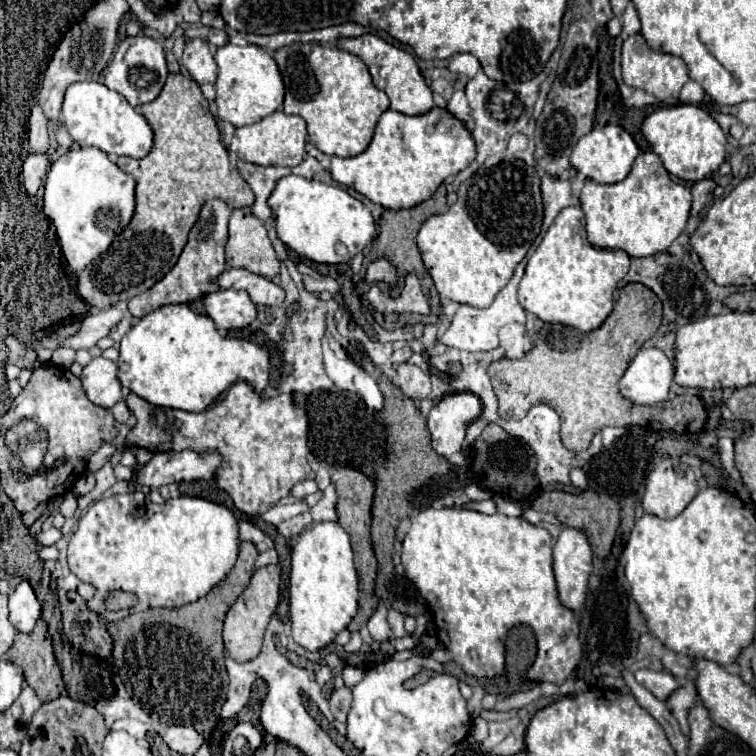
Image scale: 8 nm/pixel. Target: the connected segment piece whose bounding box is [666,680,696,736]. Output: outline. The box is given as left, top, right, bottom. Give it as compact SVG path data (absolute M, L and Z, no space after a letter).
M690 680L686 686L680 686L676 692L672 692L672 696L668 698L668 708L672 710L672 714L676 716L680 730L688 736L690 728L688 728L688 710L694 706L694 698L696 698L696 686Z

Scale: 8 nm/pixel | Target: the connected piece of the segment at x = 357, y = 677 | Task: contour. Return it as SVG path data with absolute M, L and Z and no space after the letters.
M346 664L346 666L342 666L342 674L344 674L346 686L351 689L364 678L366 669Z

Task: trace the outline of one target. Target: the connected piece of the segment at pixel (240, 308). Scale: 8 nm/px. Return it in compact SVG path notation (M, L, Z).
M220 290L204 296L206 314L218 328L238 330L256 320L256 304L244 290Z

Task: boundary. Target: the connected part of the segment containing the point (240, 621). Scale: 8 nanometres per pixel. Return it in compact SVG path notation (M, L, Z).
M274 564L258 568L248 588L238 596L238 600L234 602L234 606L230 608L224 620L224 646L230 658L234 658L236 662L248 662L260 654L262 638L278 606L278 600L280 600L280 566Z

